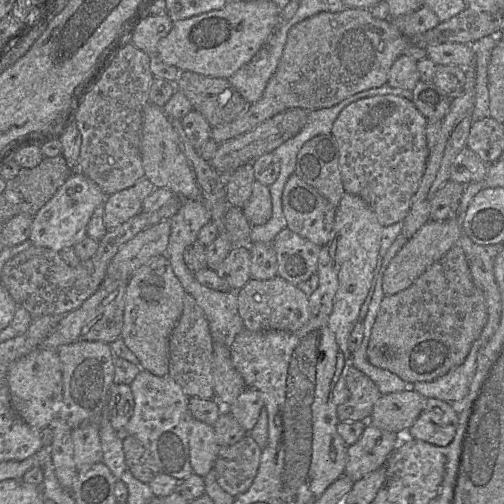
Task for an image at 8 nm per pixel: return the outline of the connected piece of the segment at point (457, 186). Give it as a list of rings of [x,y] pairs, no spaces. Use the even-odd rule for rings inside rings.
[[[448,180],[442,185],[431,201],[430,220],[445,221],[457,217],[465,186],[453,180]]]

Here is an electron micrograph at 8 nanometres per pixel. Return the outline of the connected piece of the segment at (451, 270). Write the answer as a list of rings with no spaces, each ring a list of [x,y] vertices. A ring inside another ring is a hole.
[[[455,245],[410,287],[384,296],[369,338],[367,359],[407,383],[431,381],[465,361],[487,319],[485,297],[472,280],[464,251]]]

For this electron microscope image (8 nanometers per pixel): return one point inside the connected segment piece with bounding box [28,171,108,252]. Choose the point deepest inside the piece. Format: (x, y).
(61, 223)

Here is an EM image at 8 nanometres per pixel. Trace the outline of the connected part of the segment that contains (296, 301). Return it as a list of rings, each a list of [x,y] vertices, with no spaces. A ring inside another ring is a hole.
[[[282,277],[269,280],[251,278],[237,291],[238,311],[244,329],[249,331],[297,331],[310,319],[309,297],[297,286]]]

